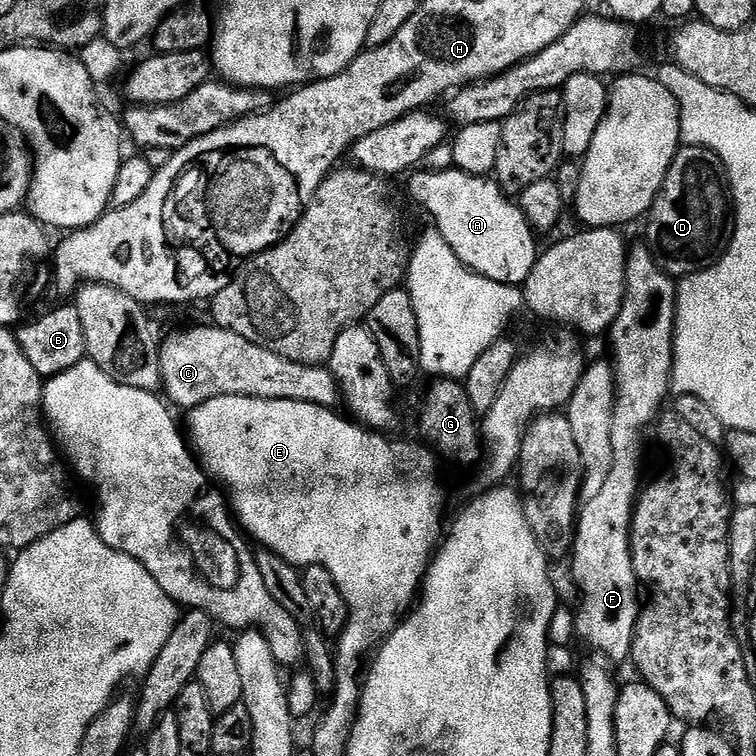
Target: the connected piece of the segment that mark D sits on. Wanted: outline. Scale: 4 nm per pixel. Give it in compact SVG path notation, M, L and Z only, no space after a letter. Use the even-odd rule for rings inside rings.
M684 146L677 151L674 162L662 182L656 201L646 213L648 220L647 247L656 257L656 265L673 278L693 276L712 268L726 254L732 241L734 208L730 203L730 188L722 161L712 154L711 148Z

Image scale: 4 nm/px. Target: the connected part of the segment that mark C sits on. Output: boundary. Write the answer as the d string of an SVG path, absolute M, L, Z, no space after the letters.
M192 328L185 336L172 336L165 344L163 341L159 354L162 392L177 409L191 410L219 396L297 400L331 409L342 400L340 388L327 367L290 362L225 328Z

